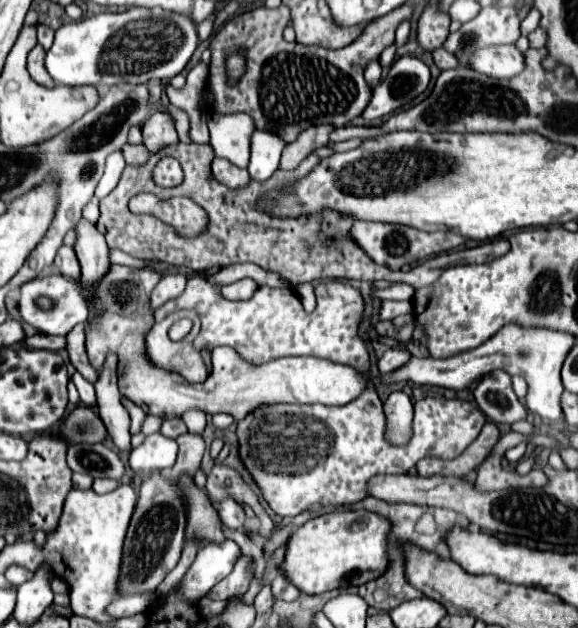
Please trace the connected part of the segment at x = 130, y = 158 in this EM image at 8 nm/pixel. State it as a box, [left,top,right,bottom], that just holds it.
[122,145,150,167]

